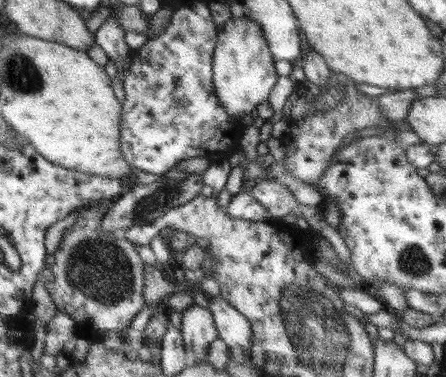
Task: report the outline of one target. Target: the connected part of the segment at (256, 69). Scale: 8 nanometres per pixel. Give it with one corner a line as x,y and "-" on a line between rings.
245,16
231,18
223,29
218,31
212,78
220,107
224,107
228,116
240,121
244,118
243,114
254,114
258,105
267,100
279,77
275,62
257,22

